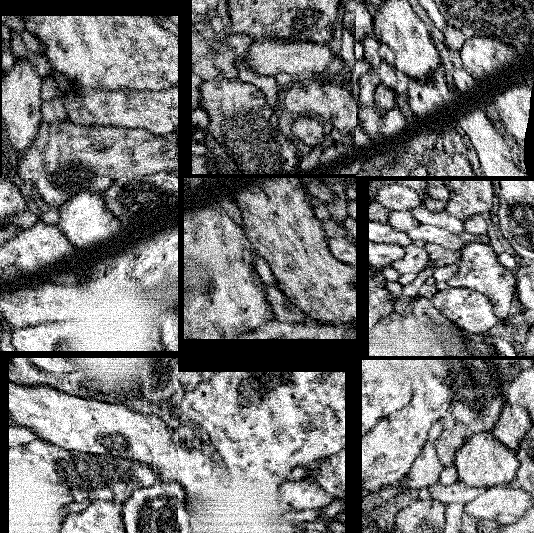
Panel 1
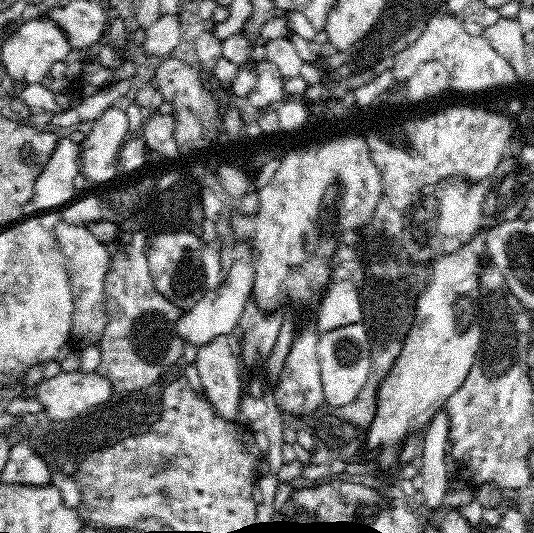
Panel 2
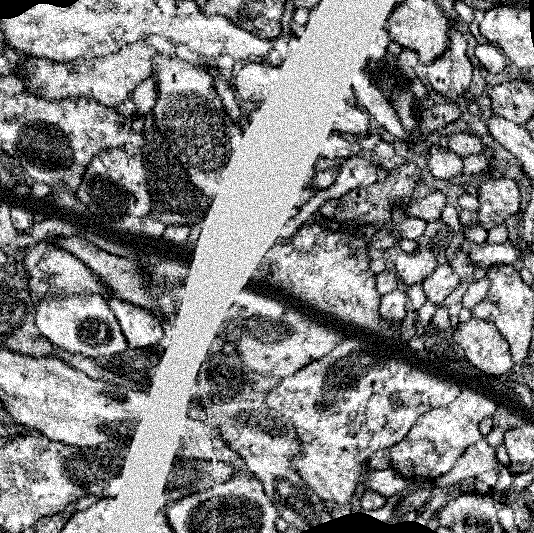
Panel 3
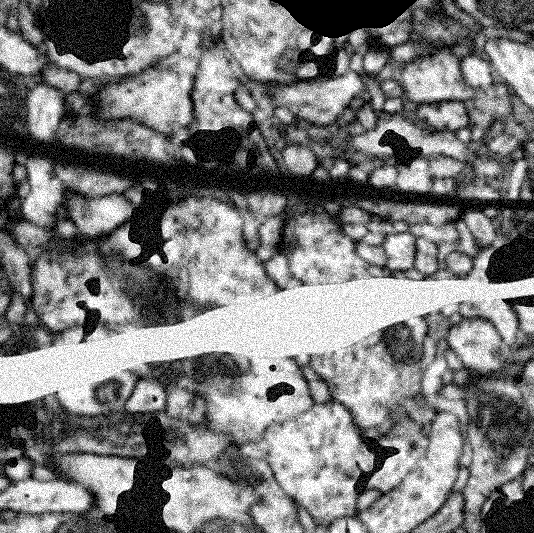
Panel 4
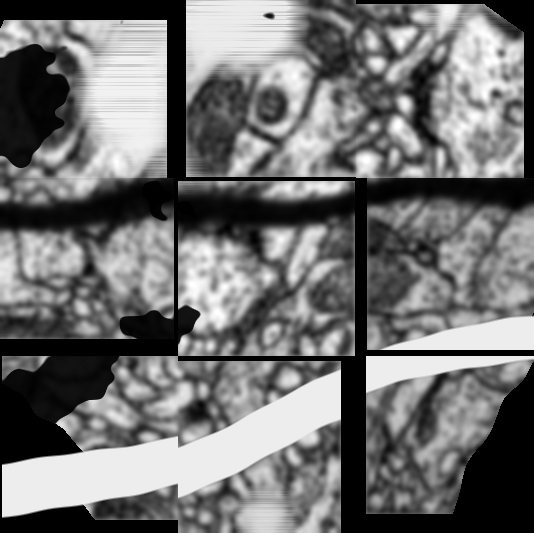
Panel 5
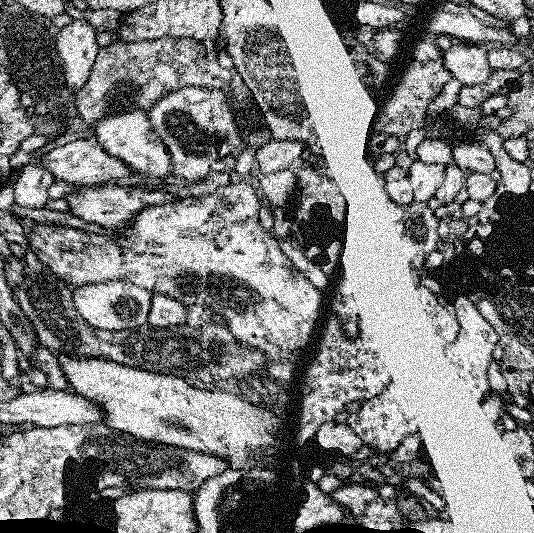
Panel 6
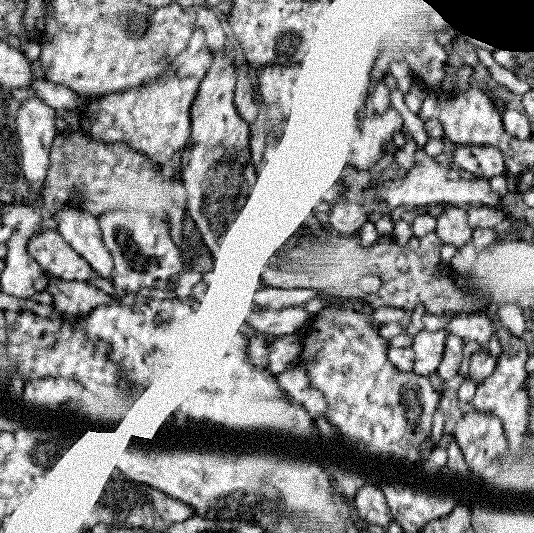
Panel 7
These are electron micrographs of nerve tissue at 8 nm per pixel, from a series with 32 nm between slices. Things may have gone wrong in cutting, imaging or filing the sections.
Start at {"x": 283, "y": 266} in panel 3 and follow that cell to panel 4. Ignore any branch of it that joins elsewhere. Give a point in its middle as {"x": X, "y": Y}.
{"x": 376, "y": 363}

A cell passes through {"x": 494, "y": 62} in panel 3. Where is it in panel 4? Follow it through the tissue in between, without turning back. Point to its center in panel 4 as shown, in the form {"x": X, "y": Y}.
{"x": 476, "y": 71}

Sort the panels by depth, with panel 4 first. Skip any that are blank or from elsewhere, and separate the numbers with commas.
4, 7, 6, 5, 1, 2, 3

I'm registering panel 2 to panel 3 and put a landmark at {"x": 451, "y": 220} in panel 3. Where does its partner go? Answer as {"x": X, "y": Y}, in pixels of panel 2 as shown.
{"x": 222, "y": 30}

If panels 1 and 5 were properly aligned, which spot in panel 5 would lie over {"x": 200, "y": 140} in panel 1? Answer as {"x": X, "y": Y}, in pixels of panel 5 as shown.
{"x": 410, "y": 242}

